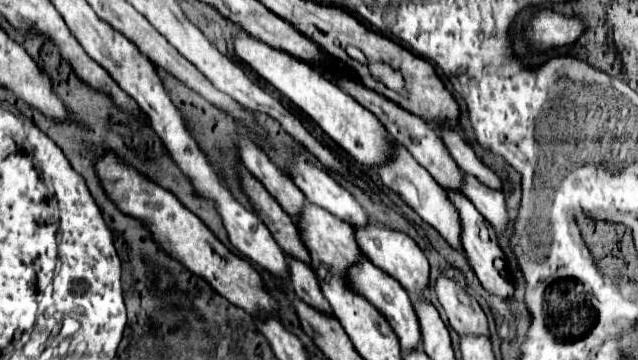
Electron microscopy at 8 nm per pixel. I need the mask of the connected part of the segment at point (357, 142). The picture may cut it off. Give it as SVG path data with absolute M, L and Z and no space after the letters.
M238 35L234 47L236 55L242 61L246 61L260 77L264 77L304 113L308 113L322 127L322 131L332 137L342 149L346 149L358 163L374 167L378 165L378 161L386 161L386 149L390 149L390 145L386 145L386 137L390 137L388 131L374 117L374 113L370 113L354 97L342 91L334 81L330 81L318 69L312 69L312 65L306 65L286 51L278 51L250 35Z

